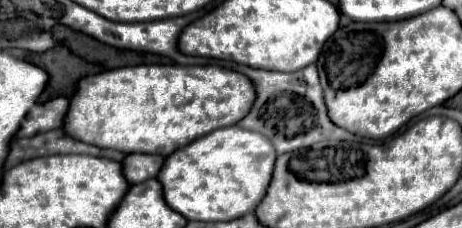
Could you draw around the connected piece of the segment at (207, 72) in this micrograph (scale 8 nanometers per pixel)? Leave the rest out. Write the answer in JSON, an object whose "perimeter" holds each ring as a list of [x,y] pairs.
{"perimeter":[[[140,64],[114,68],[84,76],[76,94],[70,98],[72,108],[68,108],[68,120],[64,120],[64,132],[76,136],[86,144],[96,144],[102,148],[124,150],[124,148],[158,148],[158,150],[140,150],[156,152],[168,156],[174,150],[190,144],[192,140],[210,134],[212,130],[234,126],[250,110],[256,90],[252,82],[234,70],[222,66],[178,66],[178,64]]]}

